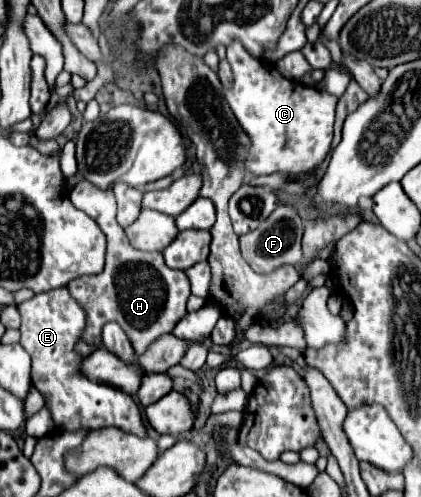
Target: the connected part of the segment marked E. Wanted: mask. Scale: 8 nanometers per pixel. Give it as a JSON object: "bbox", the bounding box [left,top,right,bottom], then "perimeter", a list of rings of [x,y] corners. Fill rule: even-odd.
{"bbox":[18,287,146,437],"perimeter":[[[68,287],[34,295],[18,305],[22,315],[20,345],[32,357],[32,385],[42,393],[52,421],[60,429],[80,427],[118,427],[122,431],[146,437],[142,413],[132,395],[104,383],[90,381],[82,373],[84,357],[76,351],[76,343],[86,327],[86,309],[70,295]]]}

